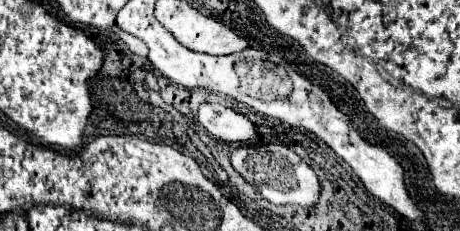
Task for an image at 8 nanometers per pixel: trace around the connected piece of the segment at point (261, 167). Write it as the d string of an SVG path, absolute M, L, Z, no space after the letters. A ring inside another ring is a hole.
M260 144L242 146L230 152L232 166L240 176L252 184L272 204L296 204L302 208L314 208L320 198L320 180L312 166L300 160L300 156L284 144Z

